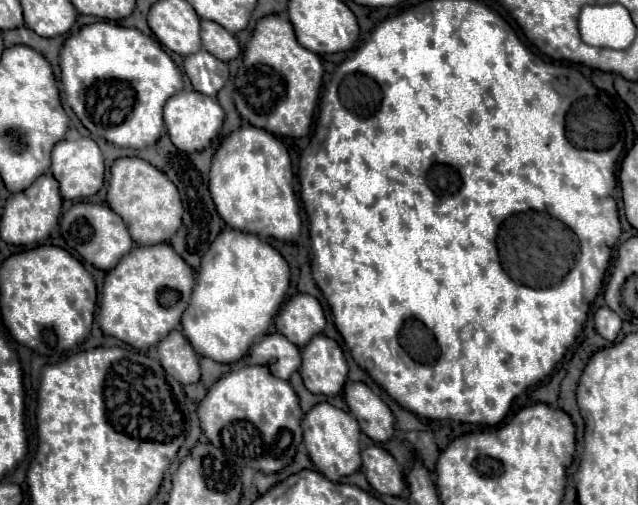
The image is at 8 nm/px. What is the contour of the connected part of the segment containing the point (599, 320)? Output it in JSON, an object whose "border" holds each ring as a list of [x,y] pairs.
{"border":[[[602,306],[594,314],[594,326],[596,326],[596,330],[598,330],[600,336],[604,336],[606,340],[614,342],[618,338],[622,320],[618,318],[618,314],[614,314],[614,310],[610,310],[608,306]]]}

